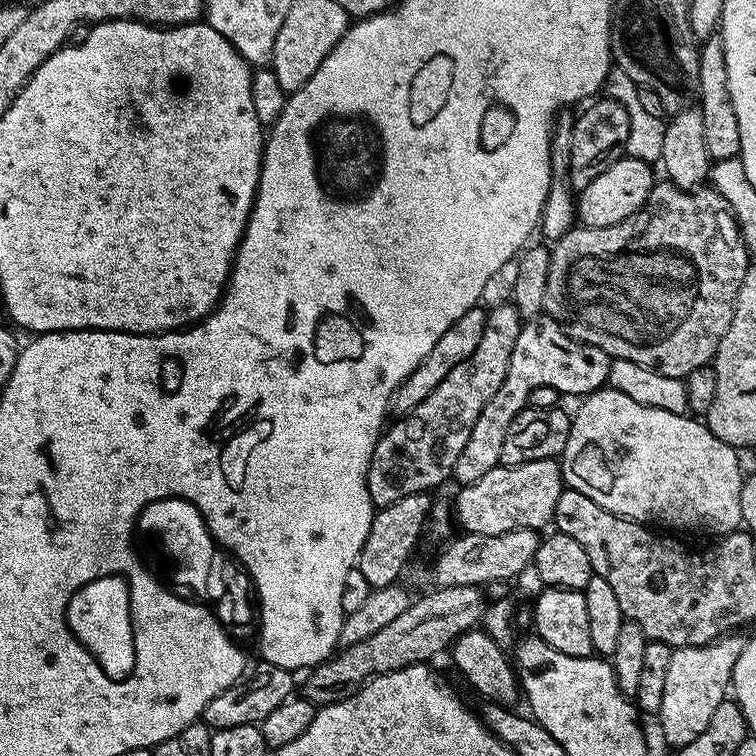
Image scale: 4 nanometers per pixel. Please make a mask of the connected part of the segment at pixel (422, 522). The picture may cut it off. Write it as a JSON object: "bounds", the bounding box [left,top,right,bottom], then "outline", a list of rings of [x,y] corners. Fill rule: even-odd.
{"bounds":[358,492,434,589],"outline":[[[419,492],[418,494],[410,494],[410,498],[401,498],[401,500],[399,500],[398,502],[394,502],[390,506],[386,506],[385,508],[379,509],[379,511],[377,511],[375,515],[373,515],[372,525],[370,526],[370,534],[366,534],[366,542],[362,546],[362,550],[360,551],[360,559],[358,561],[358,567],[360,567],[360,569],[362,570],[362,575],[365,576],[366,582],[373,589],[374,588],[385,588],[386,586],[390,586],[391,584],[397,583],[397,581],[401,579],[399,576],[403,574],[404,567],[407,566],[408,559],[411,558],[412,551],[415,550],[416,543],[419,542],[420,535],[423,534],[424,528],[426,532],[426,525],[429,523],[429,516],[432,512],[433,503],[434,503],[433,497],[429,495],[429,493]]]}

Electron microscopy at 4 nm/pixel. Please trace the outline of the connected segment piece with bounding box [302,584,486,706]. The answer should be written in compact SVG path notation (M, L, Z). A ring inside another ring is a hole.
M467 584L466 586L446 586L445 588L433 587L432 592L425 596L416 596L412 605L402 613L395 622L387 624L383 630L378 630L370 638L343 647L340 651L328 657L323 664L316 665L302 680L302 695L304 699L317 706L337 704L350 698L360 688L366 685L375 676L390 674L394 670L402 670L406 666L415 664L428 664L432 662L439 652L447 653L459 636L464 632L473 631L481 623L486 607L486 592L483 587Z

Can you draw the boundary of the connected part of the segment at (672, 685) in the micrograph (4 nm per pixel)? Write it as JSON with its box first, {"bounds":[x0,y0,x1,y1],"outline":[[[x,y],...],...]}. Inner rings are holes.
{"bounds":[658,634,744,750],"outline":[[[729,634],[719,636],[714,642],[702,646],[686,646],[672,650],[658,719],[660,719],[660,732],[673,750],[682,749],[690,742],[694,742],[694,738],[698,738],[698,734],[706,730],[706,725],[710,723],[710,717],[714,715],[715,708],[729,695],[732,671],[742,654],[744,642],[743,635]]]}

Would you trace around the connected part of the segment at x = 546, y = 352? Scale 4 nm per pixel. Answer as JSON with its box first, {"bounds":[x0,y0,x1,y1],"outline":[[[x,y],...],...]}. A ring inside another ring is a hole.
{"bounds":[451,314,613,486],"outline":[[[547,314],[527,321],[521,327],[518,342],[514,342],[506,382],[498,386],[498,394],[494,394],[494,398],[486,402],[482,414],[478,414],[478,422],[474,422],[474,430],[470,430],[470,442],[466,442],[466,450],[458,454],[458,462],[454,462],[451,479],[457,480],[460,486],[473,484],[482,474],[490,474],[490,470],[501,467],[506,430],[510,430],[510,422],[518,418],[521,410],[529,407],[530,394],[538,390],[538,386],[550,386],[565,397],[583,398],[607,385],[612,361],[613,357],[608,356],[606,350],[572,339],[567,330]]]}

